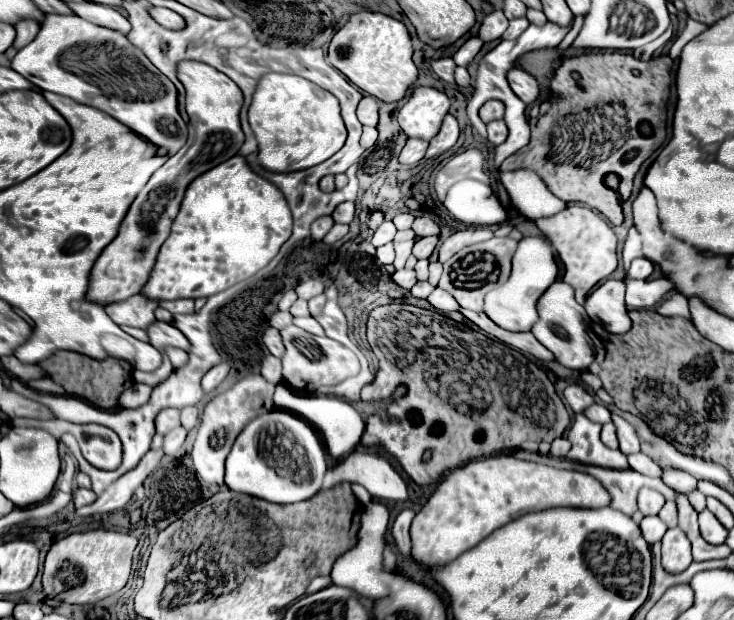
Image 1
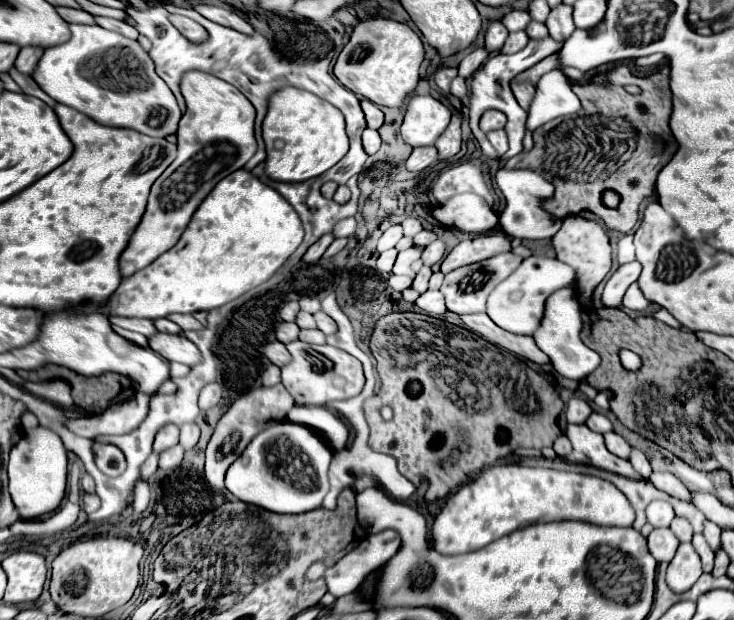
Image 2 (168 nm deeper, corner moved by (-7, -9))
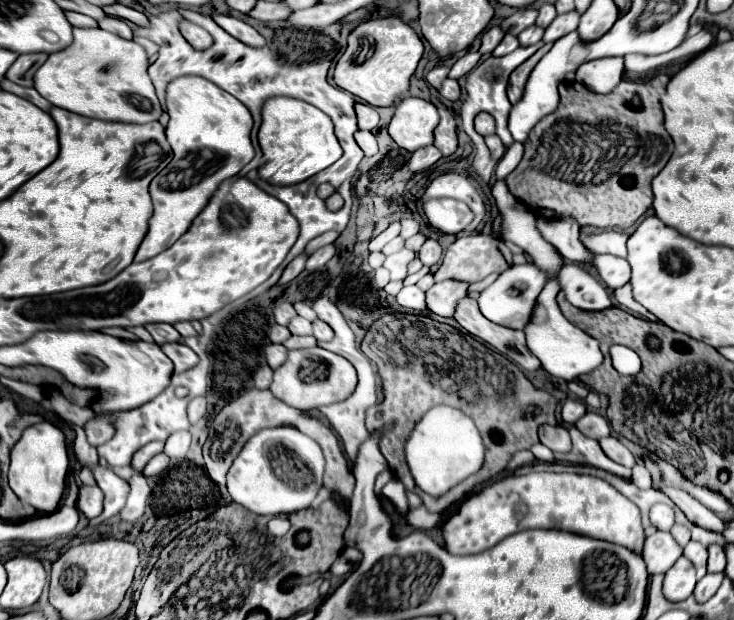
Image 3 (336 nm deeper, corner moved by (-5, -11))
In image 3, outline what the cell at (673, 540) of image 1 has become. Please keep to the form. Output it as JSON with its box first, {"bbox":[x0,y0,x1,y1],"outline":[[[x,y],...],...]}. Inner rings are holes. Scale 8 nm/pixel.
{"bbox":[663,556,697,602],"outline":[[[681,556],[667,572],[663,582],[663,594],[671,602],[681,602],[687,596],[693,594],[693,588],[697,584],[695,578],[695,566],[685,556]]]}

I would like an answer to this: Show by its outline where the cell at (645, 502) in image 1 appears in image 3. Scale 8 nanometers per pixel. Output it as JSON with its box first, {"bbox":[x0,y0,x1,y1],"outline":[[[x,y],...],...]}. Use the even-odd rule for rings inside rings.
{"bbox":[649,504,673,530],"outline":[[[655,504],[649,512],[649,518],[657,530],[669,530],[673,526],[673,510],[667,504]]]}

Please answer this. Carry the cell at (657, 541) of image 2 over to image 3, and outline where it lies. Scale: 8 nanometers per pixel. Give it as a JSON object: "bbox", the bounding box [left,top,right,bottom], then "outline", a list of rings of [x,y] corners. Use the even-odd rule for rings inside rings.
{"bbox":[643,532,683,576],"outline":[[[655,532],[647,536],[643,546],[643,560],[651,576],[665,574],[681,554],[683,548],[675,542],[675,538],[669,532]]]}

